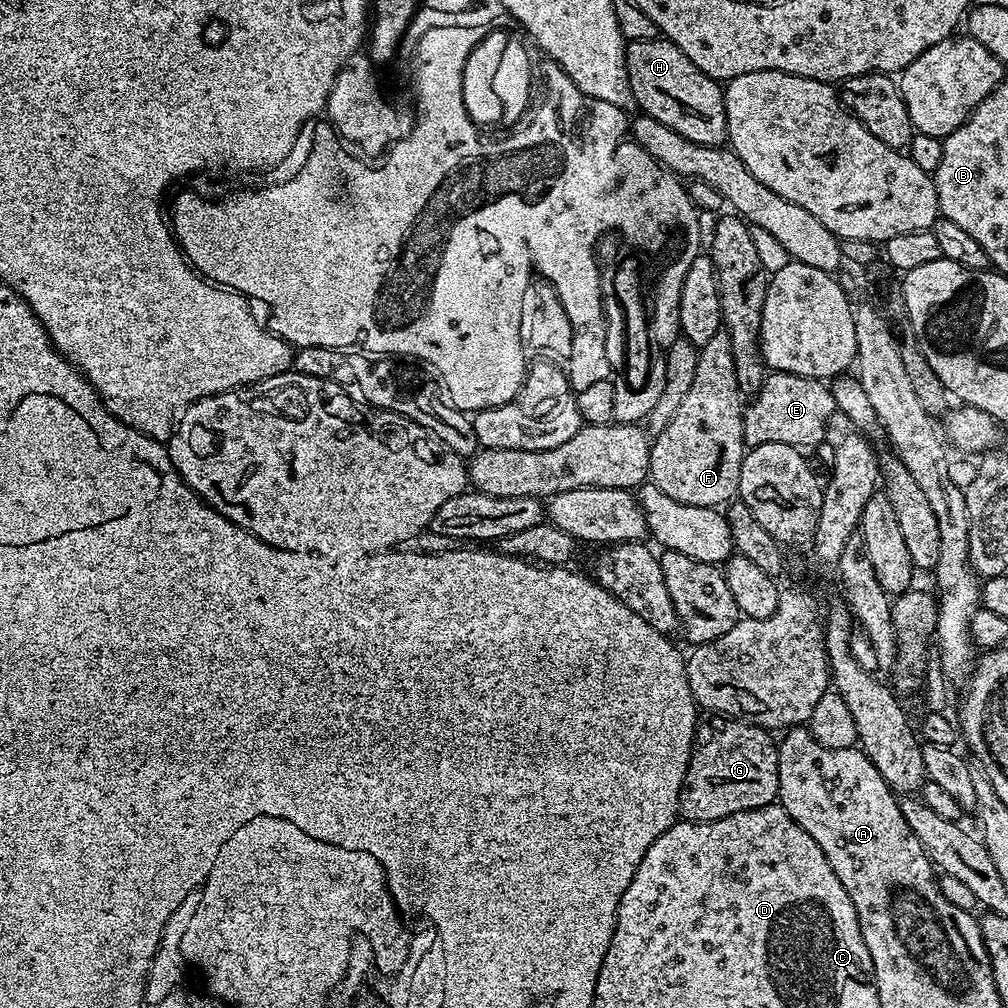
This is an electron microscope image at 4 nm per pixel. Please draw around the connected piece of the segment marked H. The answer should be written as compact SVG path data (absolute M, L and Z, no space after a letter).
M663 38L627 41L625 64L636 108L643 115L662 122L662 126L695 144L715 148L727 141L726 102L721 81L702 74L674 42Z

